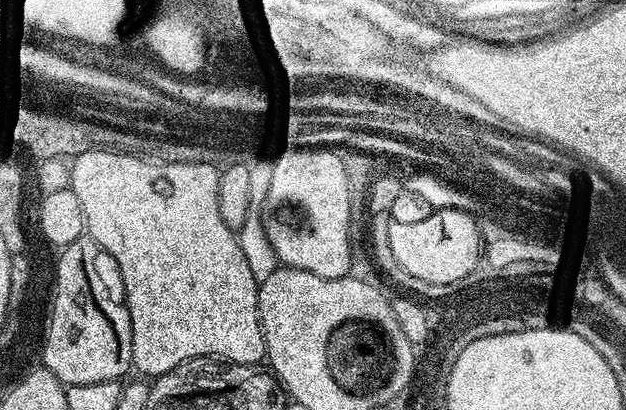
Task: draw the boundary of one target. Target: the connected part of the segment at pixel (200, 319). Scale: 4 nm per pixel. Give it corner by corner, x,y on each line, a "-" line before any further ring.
83,152
82,155
74,157
71,164
73,164
73,171
70,172
69,178
71,181
71,188
75,192
75,196
79,196
79,208
83,208
83,216
85,217
85,228
88,237
92,238
106,255
113,257
113,262
117,265
117,270
121,273
121,282
119,278
119,286
123,291
123,301
125,307
129,310
129,319
131,320
131,352
133,353
132,369
138,370
138,375
149,376
145,374
153,374
152,376
160,376
171,372
171,368
175,368
184,362
191,362
194,360
220,360
225,364
232,364
234,366
256,366
265,358
265,337
261,331
261,317
257,311
257,288
259,279
253,275
251,268
247,268
247,256
243,256
241,251
241,243
238,235
231,228
227,228
227,224
223,224
223,216
219,216
219,171
210,164
168,164
168,165
148,165
143,160
137,160
129,155
115,155
112,152

